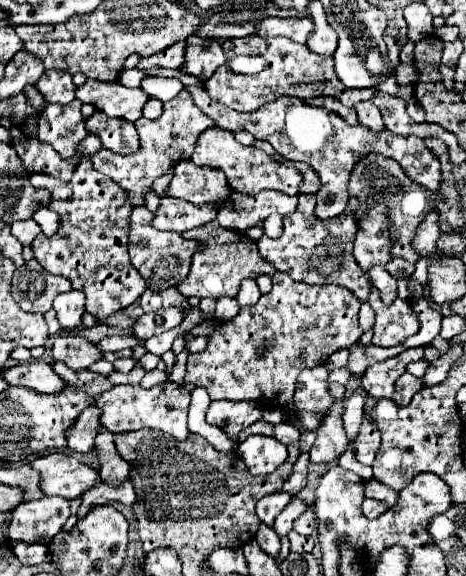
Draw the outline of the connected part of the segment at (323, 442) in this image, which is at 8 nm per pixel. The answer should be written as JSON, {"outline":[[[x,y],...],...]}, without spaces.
{"outline":[[[352,378],[345,386],[346,392],[342,400],[337,400],[329,411],[323,415],[323,421],[315,429],[315,443],[309,451],[313,463],[331,463],[335,461],[347,447],[347,437],[343,429],[343,409],[348,395],[361,383],[362,378]]]}

